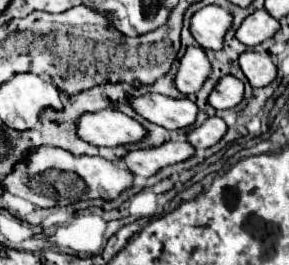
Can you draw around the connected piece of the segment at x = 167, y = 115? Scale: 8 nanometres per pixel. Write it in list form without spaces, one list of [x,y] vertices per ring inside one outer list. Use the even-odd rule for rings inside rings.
[[[147,92],[141,96],[127,96],[127,102],[145,120],[169,130],[187,128],[195,122],[197,116],[197,106],[189,98],[169,98],[163,94]]]

